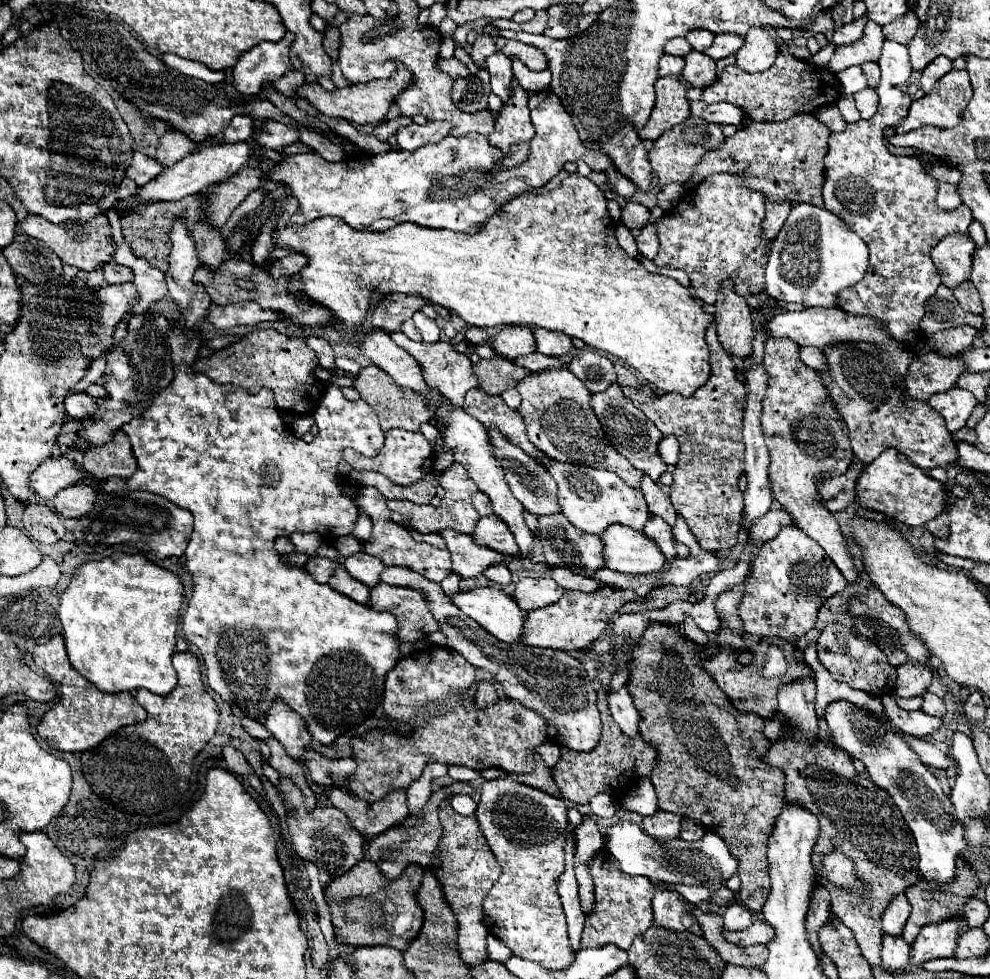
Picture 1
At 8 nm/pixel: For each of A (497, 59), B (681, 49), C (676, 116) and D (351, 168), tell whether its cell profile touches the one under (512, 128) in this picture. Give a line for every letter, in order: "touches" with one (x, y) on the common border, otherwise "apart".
A: touches (510, 90)
B: apart
C: apart
D: touches (528, 144)

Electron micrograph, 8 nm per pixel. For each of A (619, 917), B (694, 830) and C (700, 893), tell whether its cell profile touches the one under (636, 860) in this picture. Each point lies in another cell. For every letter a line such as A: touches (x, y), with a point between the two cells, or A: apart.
A: touches (623, 870)
B: touches (692, 841)
C: touches (694, 885)

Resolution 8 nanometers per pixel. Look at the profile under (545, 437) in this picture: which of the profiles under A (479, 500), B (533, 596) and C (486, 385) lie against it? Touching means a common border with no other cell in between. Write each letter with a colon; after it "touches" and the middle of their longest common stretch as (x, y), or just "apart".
A: apart
B: apart
C: touches (522, 379)

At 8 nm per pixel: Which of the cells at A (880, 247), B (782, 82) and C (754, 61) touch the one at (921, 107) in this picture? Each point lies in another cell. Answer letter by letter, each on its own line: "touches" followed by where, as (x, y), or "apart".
A: touches (906, 114)
B: apart
C: apart

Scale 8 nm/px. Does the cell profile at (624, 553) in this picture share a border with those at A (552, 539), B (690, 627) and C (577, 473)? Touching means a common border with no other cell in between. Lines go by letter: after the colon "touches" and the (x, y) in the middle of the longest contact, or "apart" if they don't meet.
A: touches (602, 550)
B: apart
C: touches (621, 524)

